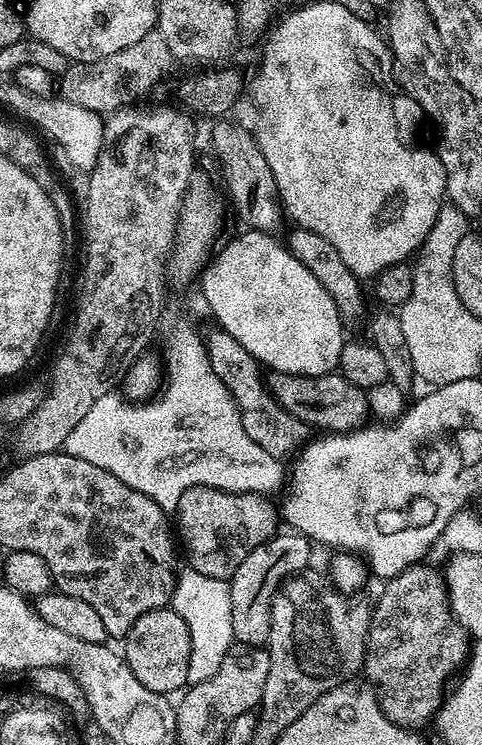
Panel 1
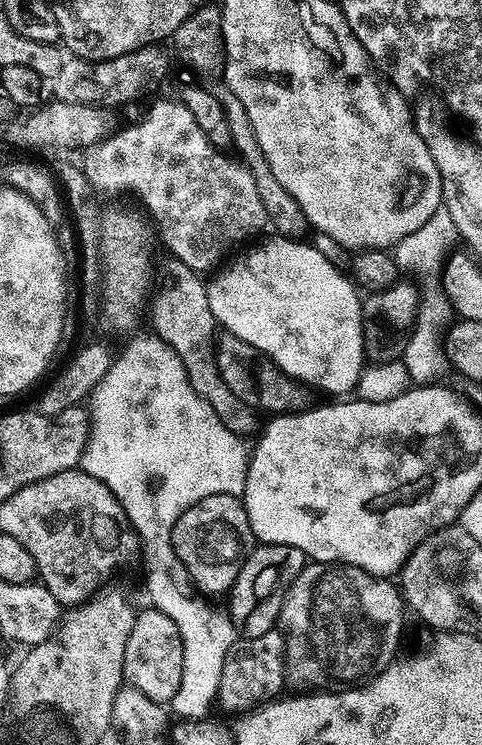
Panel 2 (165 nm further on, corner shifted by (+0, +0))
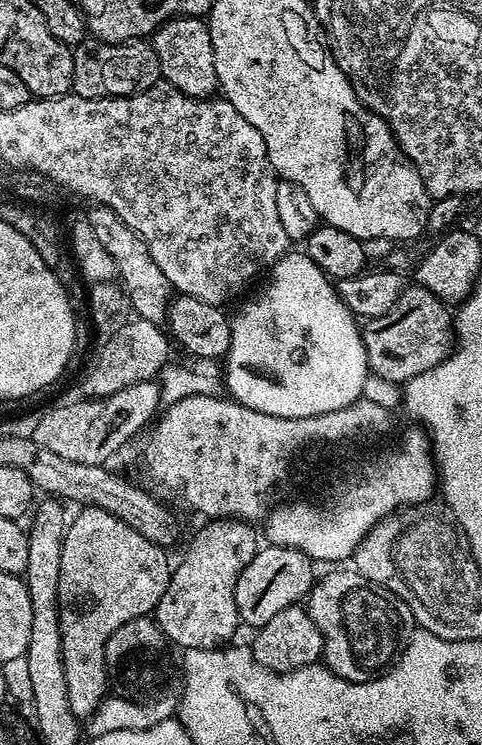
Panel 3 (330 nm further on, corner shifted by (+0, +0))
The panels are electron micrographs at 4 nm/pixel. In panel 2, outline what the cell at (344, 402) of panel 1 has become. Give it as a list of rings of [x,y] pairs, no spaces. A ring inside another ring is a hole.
[[[221,331],[215,337],[214,351],[218,374],[222,374],[222,382],[226,382],[226,386],[230,386],[230,394],[242,398],[242,402],[246,402],[246,406],[256,409],[257,413],[303,412],[313,403],[313,393],[305,385],[293,380],[276,364],[273,364],[267,356],[261,356],[260,351],[254,346],[242,342],[242,338]]]

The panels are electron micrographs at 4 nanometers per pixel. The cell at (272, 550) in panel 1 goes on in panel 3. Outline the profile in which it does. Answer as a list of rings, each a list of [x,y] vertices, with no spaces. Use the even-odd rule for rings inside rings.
[[[264,546],[256,557],[242,570],[236,583],[236,605],[241,621],[252,630],[259,630],[274,614],[286,610],[292,604],[300,604],[312,590],[314,562],[297,548]]]

